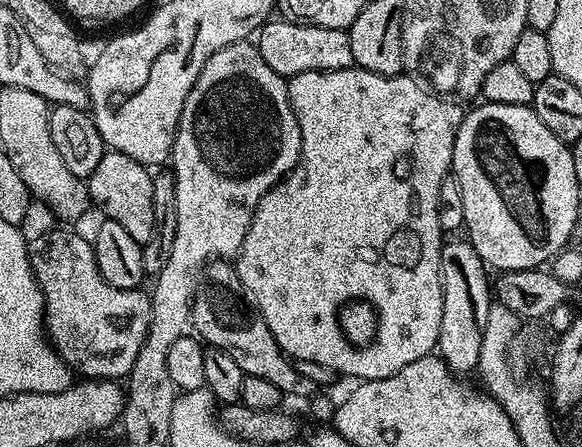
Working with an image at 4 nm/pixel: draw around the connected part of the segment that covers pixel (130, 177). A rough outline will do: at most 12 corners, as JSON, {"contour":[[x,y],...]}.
{"contour":[[105,151],[87,178],[100,216],[146,245],[154,234],[153,173]]}

